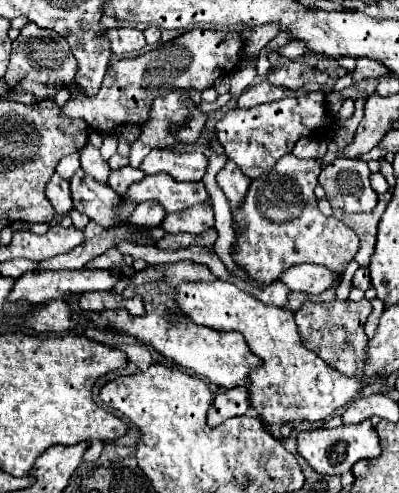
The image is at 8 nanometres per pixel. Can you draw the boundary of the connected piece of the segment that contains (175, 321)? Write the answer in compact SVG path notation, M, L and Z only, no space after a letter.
M150 282L150 284L140 284L140 286L130 284L122 292L122 296L124 298L140 296L142 302L144 302L144 314L132 316L126 308L120 308L120 310L92 312L90 320L98 328L124 332L124 334L138 338L144 344L152 344L156 352L160 352L164 358L172 360L176 366L190 368L198 376L204 376L206 380L210 380L216 386L222 386L222 388L234 388L234 386L246 384L248 372L260 366L258 356L254 356L250 352L242 334L238 334L238 332L216 332L212 328L194 324L186 314L182 314L182 310L174 302L174 290L168 284L162 284L162 282L158 282L158 284Z

